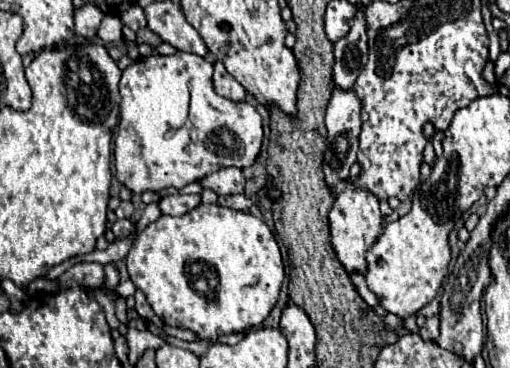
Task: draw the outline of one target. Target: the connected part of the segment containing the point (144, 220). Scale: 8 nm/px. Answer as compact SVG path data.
M149 203L149 205L145 207L145 213L143 213L143 217L137 221L137 227L139 227L139 231L141 231L141 229L145 229L149 223L157 221L159 217L161 217L159 203Z

